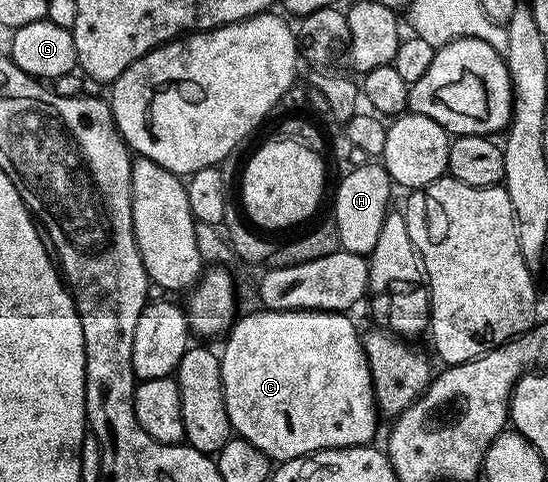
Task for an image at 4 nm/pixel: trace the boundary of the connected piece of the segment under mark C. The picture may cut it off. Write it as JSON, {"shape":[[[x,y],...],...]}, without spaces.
{"shape":[[[256,310],[250,316],[242,315],[234,323],[224,337],[225,349],[220,349],[221,377],[223,378],[223,394],[227,402],[227,414],[231,418],[231,426],[234,433],[240,439],[251,442],[263,454],[267,454],[274,462],[294,460],[300,456],[312,456],[315,452],[321,452],[325,448],[355,448],[365,446],[377,432],[377,420],[379,413],[377,404],[373,401],[373,383],[371,382],[371,370],[367,366],[365,351],[361,345],[362,337],[357,336],[357,328],[348,319],[348,315],[339,312],[270,312],[268,310]]]}

